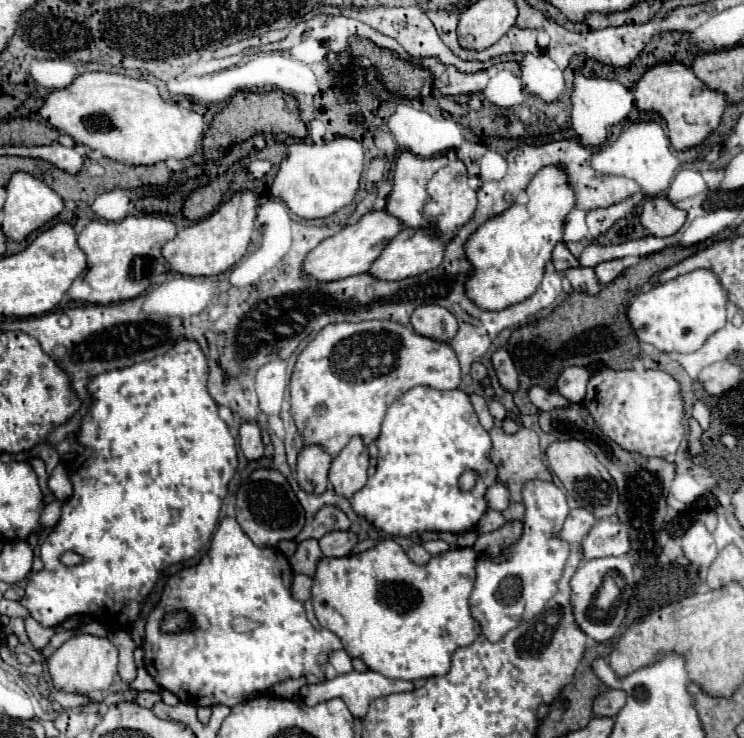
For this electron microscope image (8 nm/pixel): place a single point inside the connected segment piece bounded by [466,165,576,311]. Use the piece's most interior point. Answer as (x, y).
(508, 253)

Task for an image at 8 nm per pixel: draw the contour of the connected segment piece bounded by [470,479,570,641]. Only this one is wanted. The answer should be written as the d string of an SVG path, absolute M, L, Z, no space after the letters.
M534 479L534 481L528 481L522 489L522 505L526 507L522 517L522 535L512 545L506 547L506 559L496 563L488 555L480 555L476 565L476 585L470 597L470 611L474 619L478 619L482 633L490 641L500 641L510 629L514 629L516 625L524 621L534 619L544 609L544 605L556 595L558 581L564 573L564 563L570 555L570 545L564 539L560 539L560 529L564 525L564 519L570 513L566 495L552 481Z

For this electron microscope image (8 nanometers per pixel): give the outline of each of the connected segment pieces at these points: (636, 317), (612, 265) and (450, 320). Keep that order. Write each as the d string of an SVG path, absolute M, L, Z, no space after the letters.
M696 269L636 295L628 317L642 343L650 343L660 351L692 353L726 325L726 305L728 289L724 289L720 277L710 269Z
M622 259L602 261L602 263L598 263L598 265L594 267L594 271L596 271L596 277L598 277L598 283L602 283L602 285L606 285L606 283L614 281L614 279L616 279L616 277L622 273L622 269L624 269L624 263L622 263Z
M420 305L420 307L416 307L410 323L412 323L416 333L426 335L426 337L434 337L434 339L440 339L440 341L450 341L458 331L456 317L440 305Z

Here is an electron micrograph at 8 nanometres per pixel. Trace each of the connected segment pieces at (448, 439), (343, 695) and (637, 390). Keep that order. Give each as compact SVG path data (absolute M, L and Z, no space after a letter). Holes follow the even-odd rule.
M412 387L400 401L392 403L386 411L382 431L378 435L378 467L376 473L368 479L368 483L352 495L350 503L358 515L368 517L376 527L390 535L406 535L414 537L422 531L450 531L464 533L476 527L478 519L486 511L484 493L496 483L496 467L488 459L492 443L486 429L478 423L478 417L470 405L468 393L460 389L440 391L432 387ZM466 471L474 471L478 475L476 487L468 493L458 489L458 477Z
M366 669L366 671L362 671L362 673L358 673L358 671L344 673L344 675L338 675L338 677L334 677L334 679L326 679L326 681L316 683L316 685L304 685L304 687L300 689L300 697L304 699L306 705L316 705L316 703L320 703L320 701L328 701L328 699L332 699L332 697L338 697L338 699L342 699L342 701L348 705L348 709L350 709L350 713L352 713L354 717L362 719L362 717L366 715L368 705L370 705L372 699L384 697L384 695L390 695L390 693L412 691L412 689L414 689L414 683L412 683L412 681L392 681L392 679L382 677L382 675L376 673L376 671Z
M598 371L592 381L600 381L592 399L584 399L586 409L596 419L598 427L616 441L622 449L636 451L644 457L666 457L676 453L686 431L682 427L684 407L680 401L678 383L664 371Z

